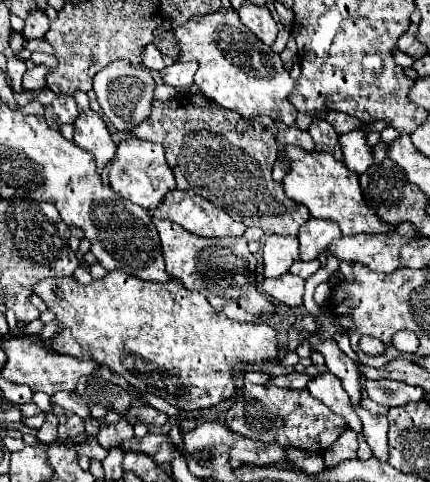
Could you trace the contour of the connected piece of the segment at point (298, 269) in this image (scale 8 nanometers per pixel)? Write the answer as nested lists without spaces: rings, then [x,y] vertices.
[[[313,259],[313,261],[295,261],[295,263],[291,265],[291,269],[289,269],[289,271],[293,271],[295,275],[299,275],[299,277],[307,279],[307,277],[311,277],[319,267],[321,267],[319,259]]]

